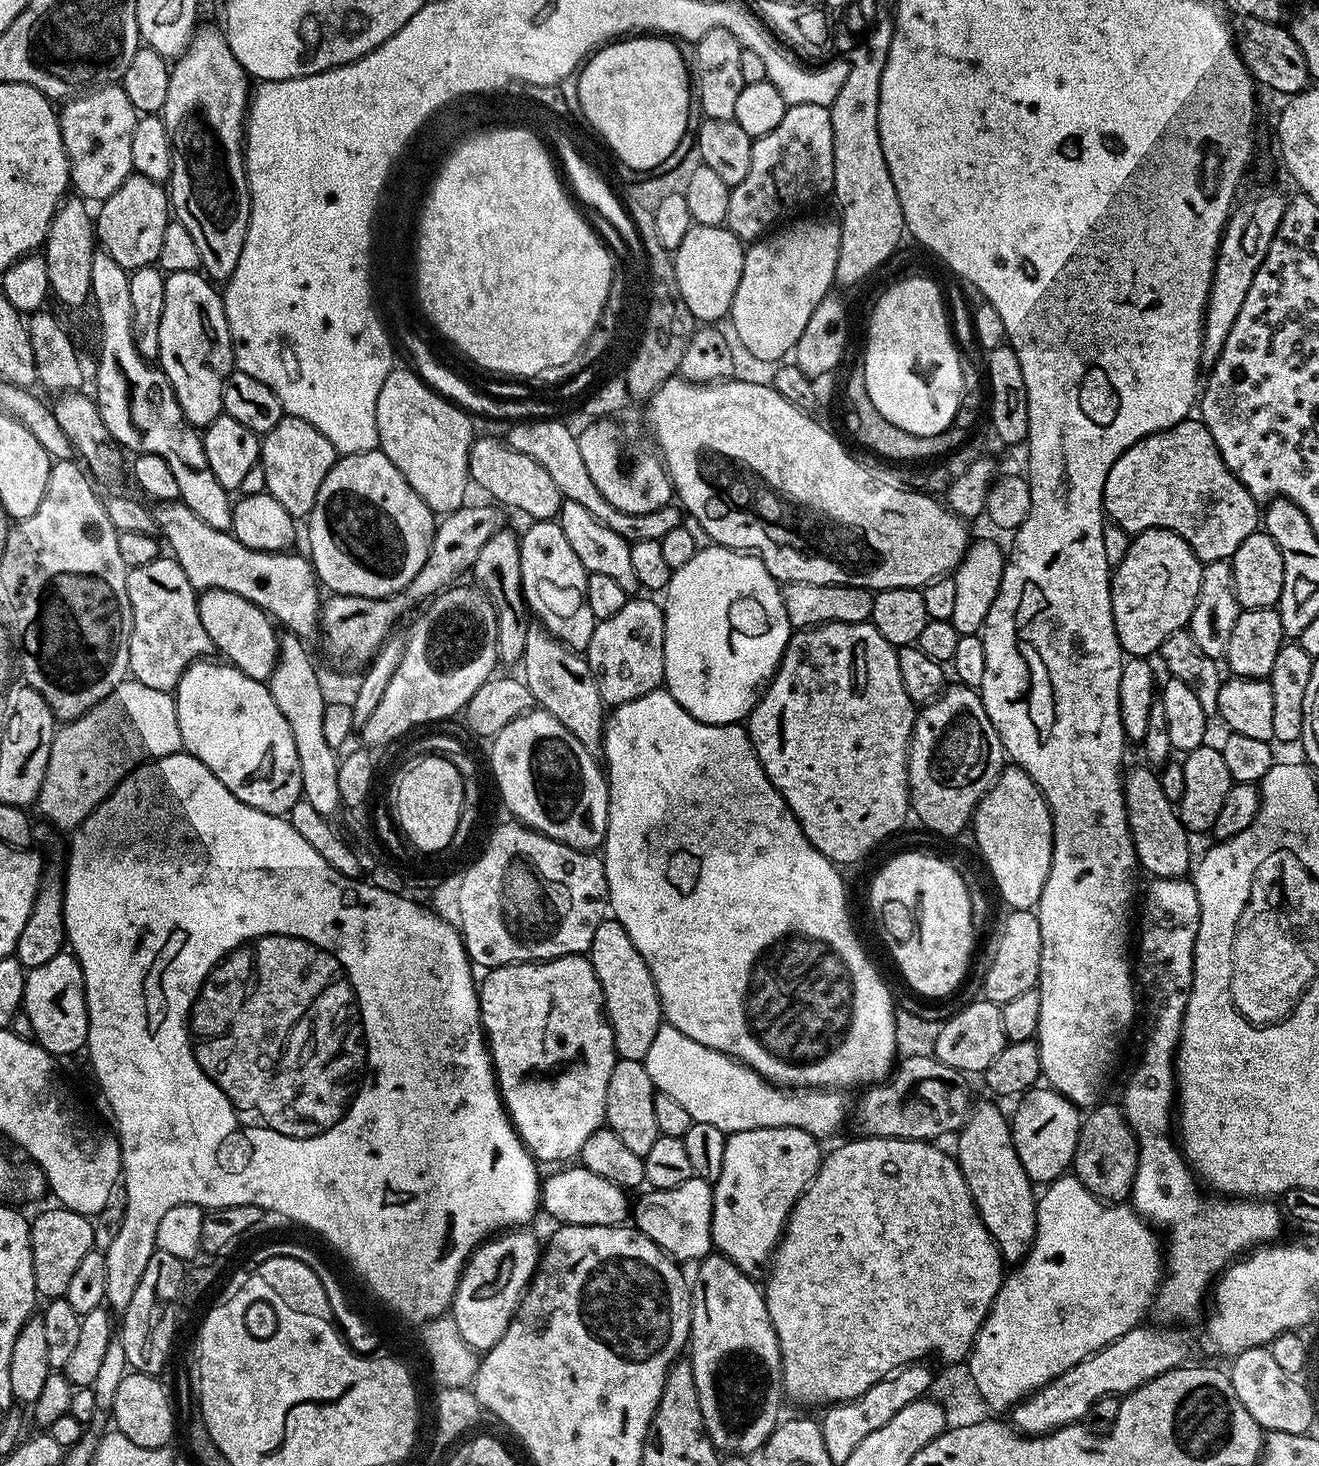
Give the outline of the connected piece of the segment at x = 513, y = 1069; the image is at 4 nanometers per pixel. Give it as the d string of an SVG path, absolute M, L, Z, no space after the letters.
M581 954L579 956L559 956L553 960L542 960L539 962L529 962L527 964L507 964L506 966L498 966L497 968L487 969L483 973L482 979L478 984L478 991L480 994L480 1024L484 1027L486 1039L488 1042L488 1052L492 1055L492 1062L496 1074L496 1084L500 1088L500 1097L504 1103L504 1109L508 1112L508 1117L512 1120L512 1125L516 1127L516 1132L520 1135L520 1141L528 1147L528 1151L536 1157L537 1161L544 1162L544 1160L564 1160L560 1162L568 1162L571 1158L579 1157L582 1146L586 1146L586 1138L590 1138L590 1134L594 1134L605 1123L604 1115L606 1114L606 1086L610 1086L610 1070L614 1070L616 1061L616 1047L614 1046L614 1038L612 1037L612 1025L608 1022L608 1017L604 1011L604 991L598 982L598 978L592 969L592 961L587 955Z

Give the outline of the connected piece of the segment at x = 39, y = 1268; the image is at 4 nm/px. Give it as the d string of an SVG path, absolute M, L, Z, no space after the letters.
M51 1206L45 1212L40 1212L35 1217L31 1217L30 1223L30 1250L34 1258L34 1286L37 1293L44 1298L64 1298L67 1297L70 1290L70 1278L74 1278L74 1270L78 1270L82 1258L94 1250L92 1244L96 1240L96 1232L92 1229L93 1221L89 1217L78 1214L69 1208Z

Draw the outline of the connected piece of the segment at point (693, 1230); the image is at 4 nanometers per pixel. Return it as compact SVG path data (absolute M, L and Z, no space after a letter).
M692 1175L682 1186L670 1190L645 1191L645 1196L634 1204L635 1227L645 1232L663 1252L673 1260L699 1262L713 1251L712 1242L712 1189L707 1180Z

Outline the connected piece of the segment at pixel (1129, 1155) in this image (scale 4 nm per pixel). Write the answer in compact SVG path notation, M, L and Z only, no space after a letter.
M1097 1103L1080 1122L1080 1133L1074 1150L1071 1171L1099 1200L1124 1202L1132 1195L1134 1178L1138 1170L1138 1146L1132 1127L1124 1117L1119 1103Z

